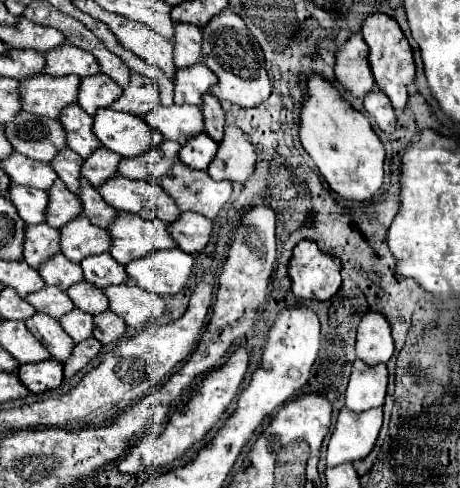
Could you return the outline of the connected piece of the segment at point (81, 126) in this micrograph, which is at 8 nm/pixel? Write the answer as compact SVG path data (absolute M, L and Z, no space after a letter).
M70 103L68 109L60 113L60 123L66 131L66 145L80 157L86 159L96 147L100 147L100 141L92 133L94 119L76 103Z

